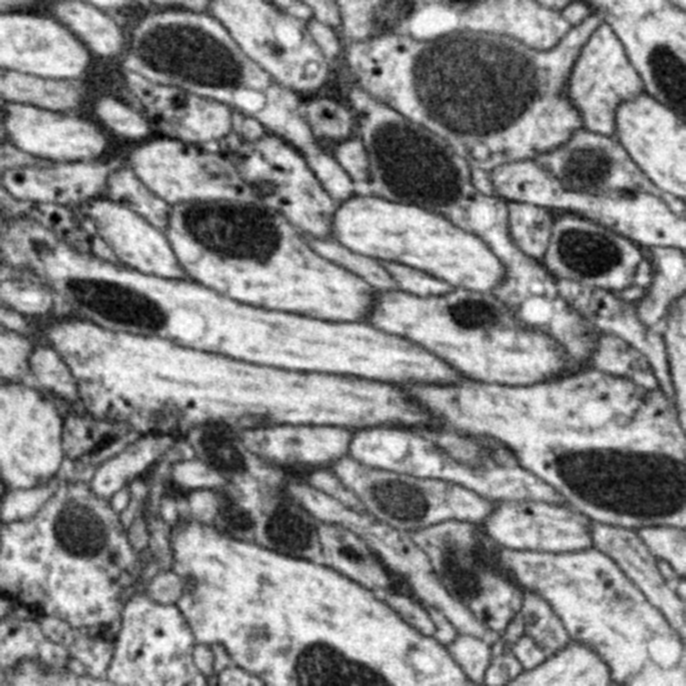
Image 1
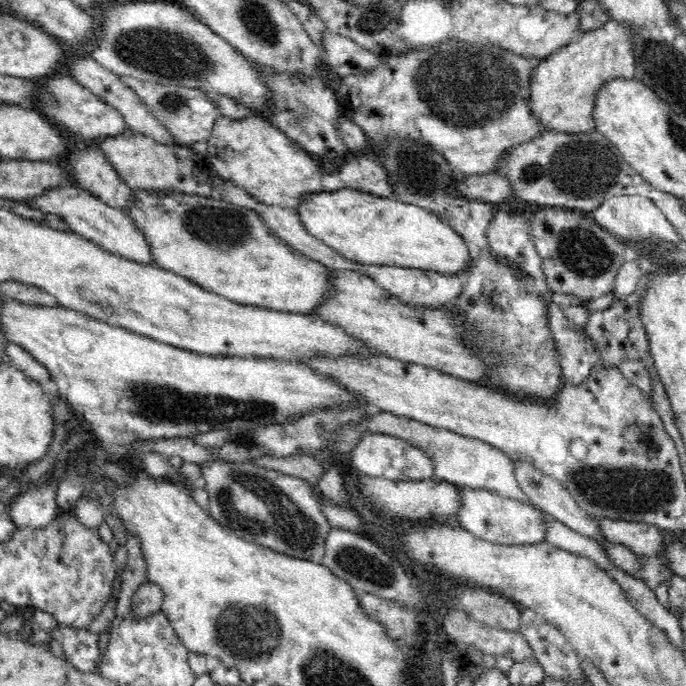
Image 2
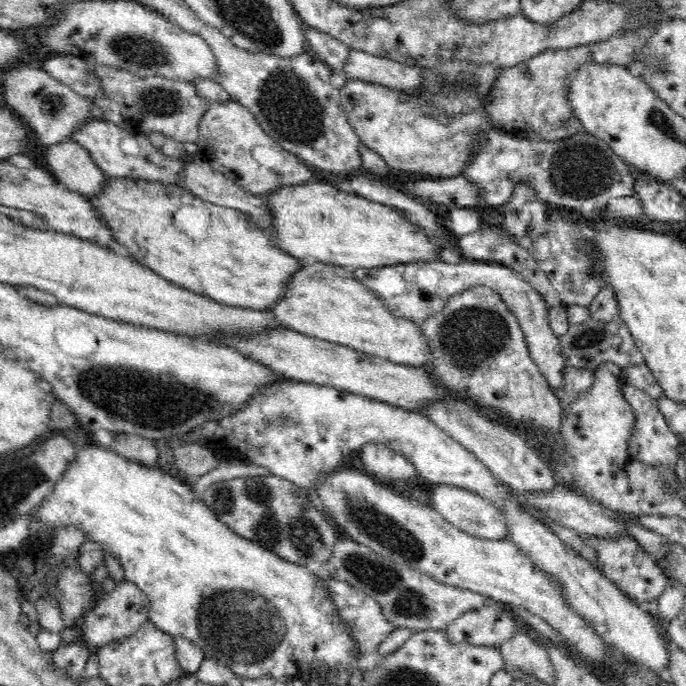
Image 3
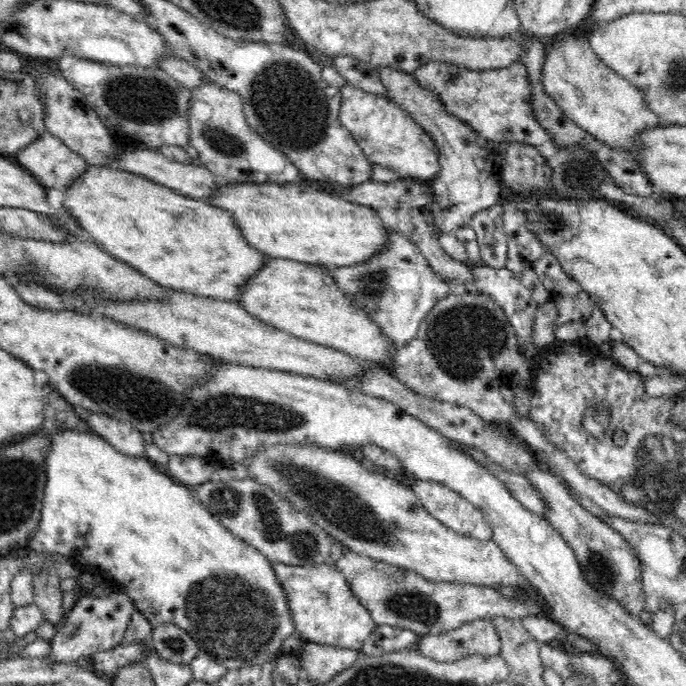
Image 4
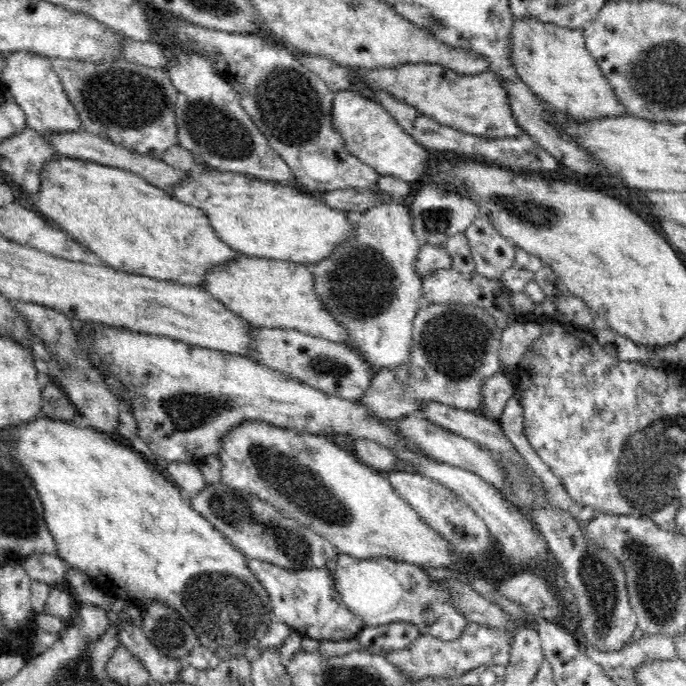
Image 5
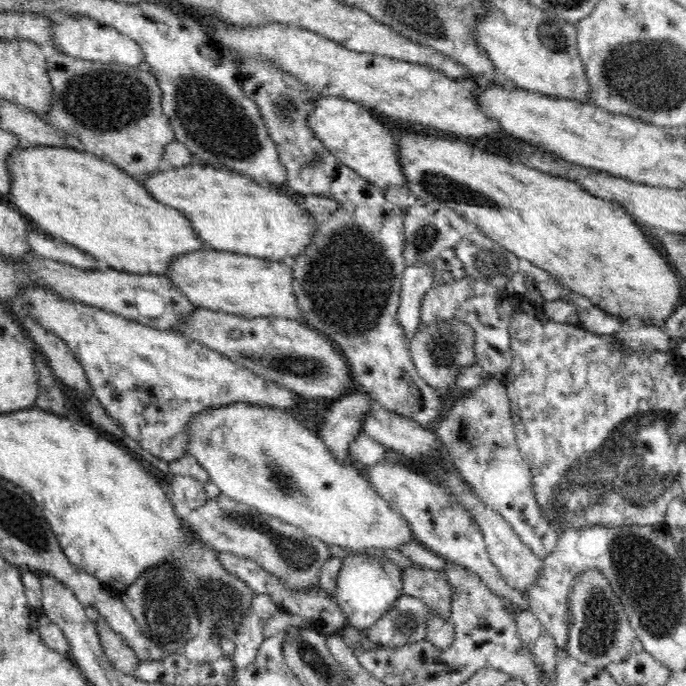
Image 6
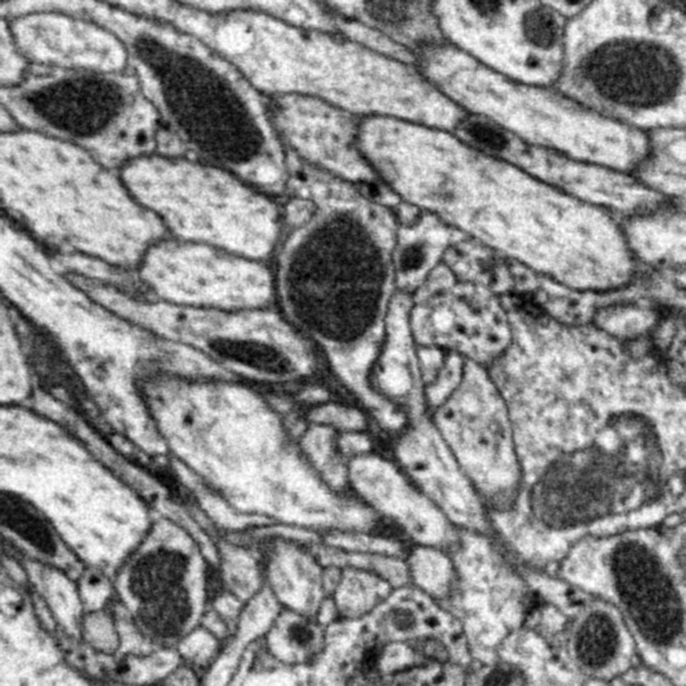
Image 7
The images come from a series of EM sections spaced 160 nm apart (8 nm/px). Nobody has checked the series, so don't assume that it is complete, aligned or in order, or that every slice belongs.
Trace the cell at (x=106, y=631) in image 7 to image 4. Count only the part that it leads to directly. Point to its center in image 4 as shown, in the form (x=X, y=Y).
(x=135, y=684)

